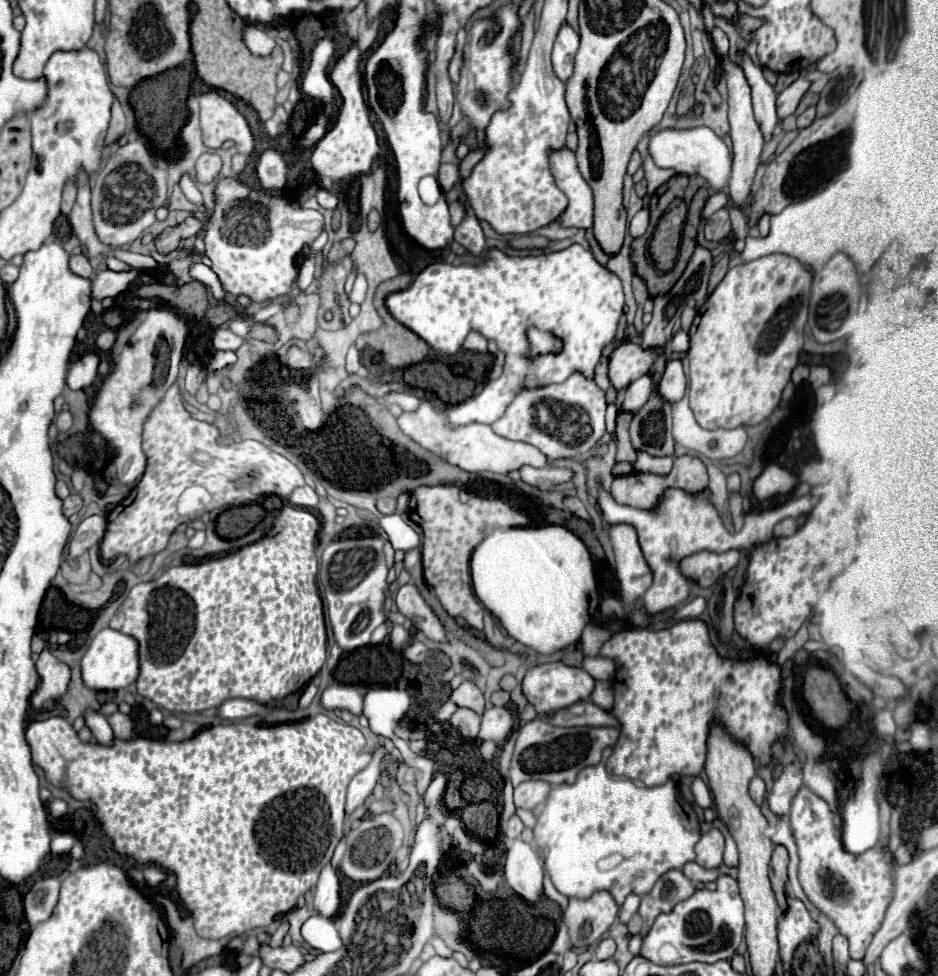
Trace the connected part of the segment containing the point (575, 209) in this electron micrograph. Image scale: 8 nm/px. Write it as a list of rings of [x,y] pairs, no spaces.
[[[568,147],[552,149],[548,157],[550,157],[550,169],[556,179],[556,185],[568,197],[568,207],[564,209],[564,213],[560,213],[556,223],[560,223],[562,227],[590,229],[592,209],[594,209],[592,189],[578,171],[574,151],[570,151]]]

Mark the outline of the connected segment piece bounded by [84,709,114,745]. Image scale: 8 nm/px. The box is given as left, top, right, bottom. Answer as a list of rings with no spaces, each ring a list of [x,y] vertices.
[[[88,709],[88,711],[84,713],[84,717],[86,717],[86,725],[90,727],[90,731],[92,731],[92,735],[96,737],[96,741],[102,743],[102,745],[112,745],[114,733],[112,733],[106,717],[94,713],[92,709]]]

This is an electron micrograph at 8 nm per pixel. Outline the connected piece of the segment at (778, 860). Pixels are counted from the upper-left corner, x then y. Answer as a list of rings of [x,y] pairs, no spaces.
[[[776,847],[772,853],[772,863],[770,863],[770,881],[772,881],[772,889],[774,889],[774,895],[776,895],[776,901],[778,901],[778,907],[782,913],[788,909],[788,903],[786,903],[786,885],[788,885],[786,865],[788,865],[786,849]]]

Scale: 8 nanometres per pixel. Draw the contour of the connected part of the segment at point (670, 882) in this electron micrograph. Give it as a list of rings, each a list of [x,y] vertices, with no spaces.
[[[672,869],[672,871],[664,873],[656,881],[654,889],[646,897],[642,897],[642,903],[640,903],[642,929],[640,929],[638,935],[644,939],[648,929],[652,927],[652,921],[660,913],[670,913],[676,903],[688,899],[694,891],[696,891],[696,887],[692,885],[692,881],[682,871]]]

